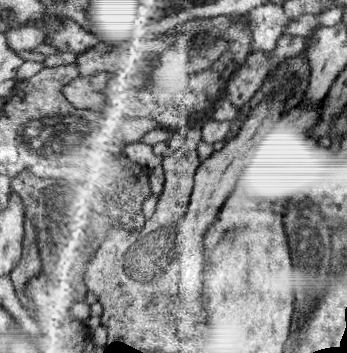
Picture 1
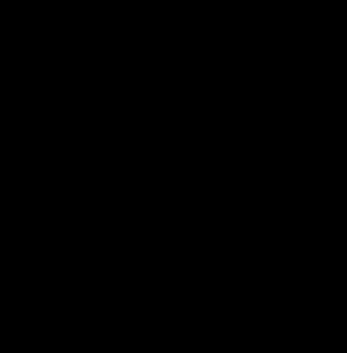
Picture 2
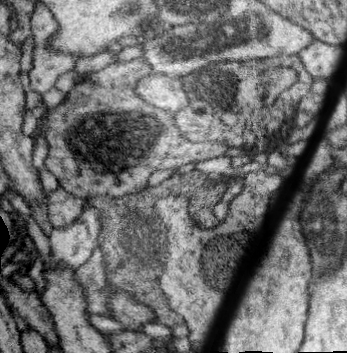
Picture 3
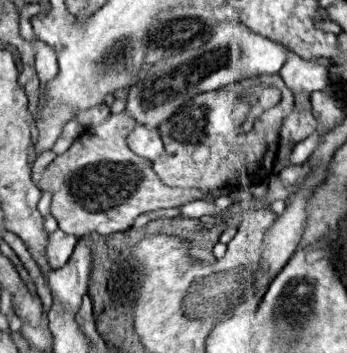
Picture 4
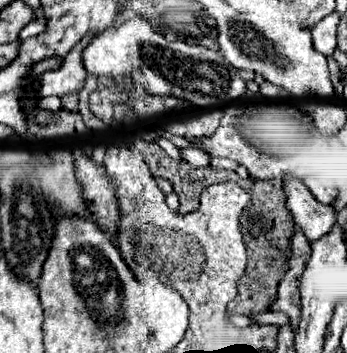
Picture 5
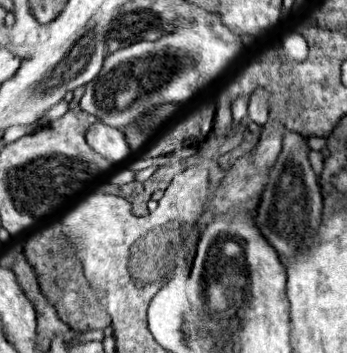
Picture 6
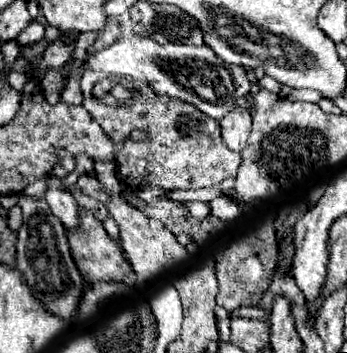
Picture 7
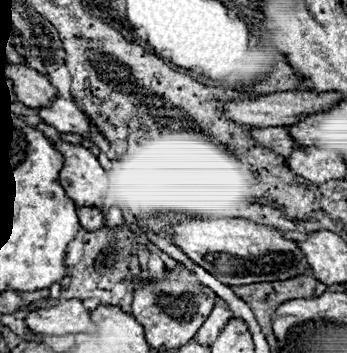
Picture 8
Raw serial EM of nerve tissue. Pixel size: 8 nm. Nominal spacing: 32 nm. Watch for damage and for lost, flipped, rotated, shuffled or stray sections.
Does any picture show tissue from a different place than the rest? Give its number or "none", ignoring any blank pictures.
8

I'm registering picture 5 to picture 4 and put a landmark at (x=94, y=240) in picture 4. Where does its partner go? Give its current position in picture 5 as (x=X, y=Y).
(x=285, y=184)

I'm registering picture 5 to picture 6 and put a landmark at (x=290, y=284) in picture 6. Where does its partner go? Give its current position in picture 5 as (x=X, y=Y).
(x=37, y=304)

